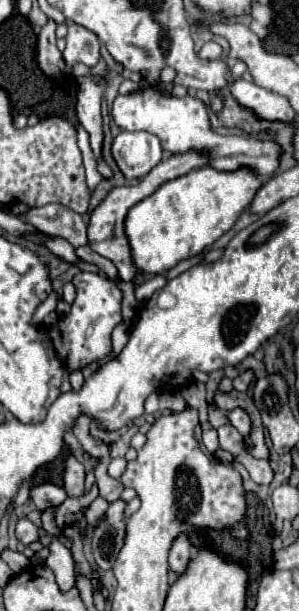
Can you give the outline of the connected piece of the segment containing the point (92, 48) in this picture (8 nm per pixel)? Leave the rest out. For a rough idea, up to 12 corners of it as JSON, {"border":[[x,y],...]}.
{"border":[[68,22],[66,72],[82,62],[96,66],[100,44],[94,32]]}

